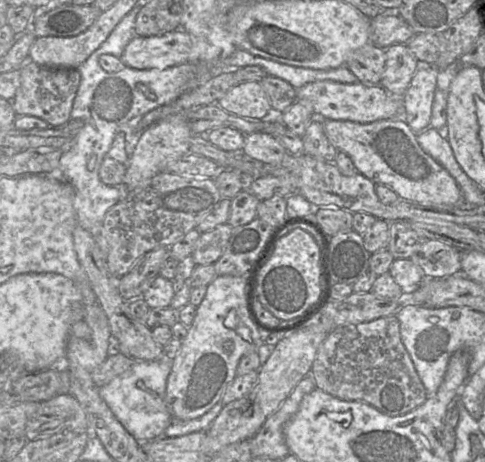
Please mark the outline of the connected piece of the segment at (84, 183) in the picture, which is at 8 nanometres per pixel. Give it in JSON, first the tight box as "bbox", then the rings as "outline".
{"bbox":[59,5,360,237],"outline":[[[137,5],[128,12],[102,45],[77,68],[80,72],[80,85],[70,118],[83,120],[84,126],[68,144],[62,147],[59,177],[73,186],[78,225],[89,231],[93,237],[101,234],[106,213],[128,195],[128,189],[124,184],[110,186],[103,183],[99,177],[99,169],[116,134],[120,130],[125,130],[126,124],[131,119],[143,117],[150,111],[173,102],[185,92],[204,84],[214,76],[235,72],[239,68],[251,65],[262,67],[267,75],[282,78],[295,89],[319,80],[348,84],[360,82],[345,65],[328,70],[297,67],[255,56],[243,49],[236,49],[228,57],[211,63],[185,63],[165,69],[124,67],[117,72],[105,71],[99,65],[99,57],[103,54],[121,57],[127,44],[135,37],[135,21],[139,9],[140,6]]]}

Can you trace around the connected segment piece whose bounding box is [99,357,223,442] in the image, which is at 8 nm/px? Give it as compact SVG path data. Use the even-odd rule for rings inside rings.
M164 357L155 361L134 361L127 371L99 388L101 398L115 417L139 442L154 440L161 436L175 438L206 431L223 408L219 401L201 417L186 421L174 420L164 399L170 372L171 361Z

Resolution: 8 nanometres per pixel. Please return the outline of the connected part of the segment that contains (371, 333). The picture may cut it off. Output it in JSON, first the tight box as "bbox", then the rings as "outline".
{"bbox":[311,316,428,416],"outline":[[[396,316],[335,328],[319,346],[311,375],[316,388],[341,400],[365,402],[388,416],[404,415],[428,398],[403,345]]]}

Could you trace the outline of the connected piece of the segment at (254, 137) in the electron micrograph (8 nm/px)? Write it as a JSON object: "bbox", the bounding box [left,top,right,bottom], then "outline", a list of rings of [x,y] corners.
{"bbox":[242,132,290,165],"outline":[[[265,132],[245,135],[242,152],[246,157],[265,165],[279,165],[290,155],[275,138]]]}

